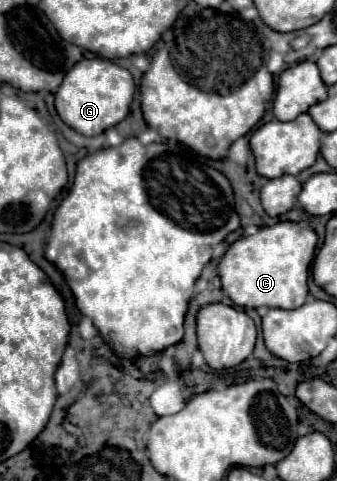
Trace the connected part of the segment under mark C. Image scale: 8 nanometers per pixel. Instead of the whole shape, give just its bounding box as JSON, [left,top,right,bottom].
[218,221,318,309]

